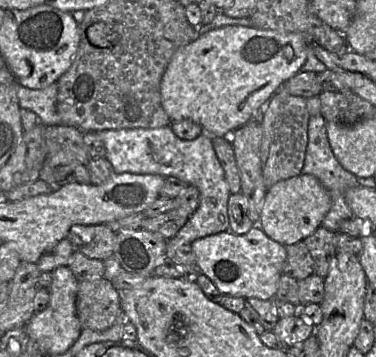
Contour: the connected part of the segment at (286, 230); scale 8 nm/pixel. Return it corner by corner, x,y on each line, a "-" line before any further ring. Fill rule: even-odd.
301,173
267,189
260,219
254,224
258,224
274,241
290,245
303,241
322,226
331,205
330,194
322,183
313,175

